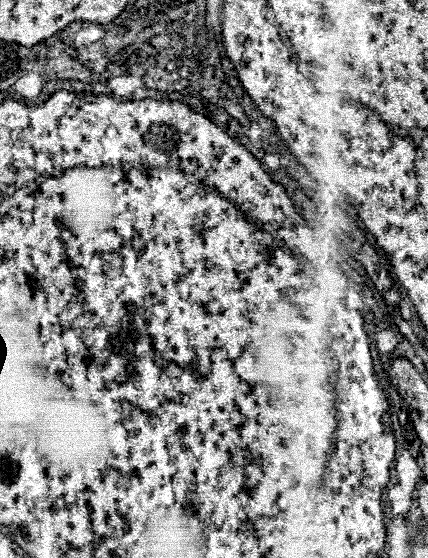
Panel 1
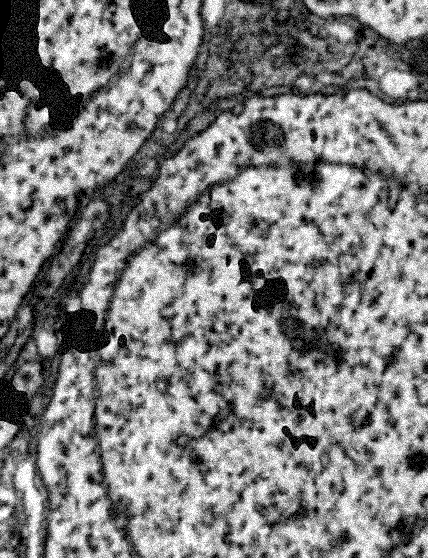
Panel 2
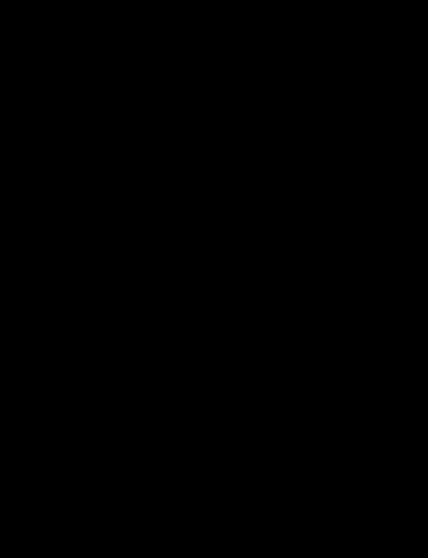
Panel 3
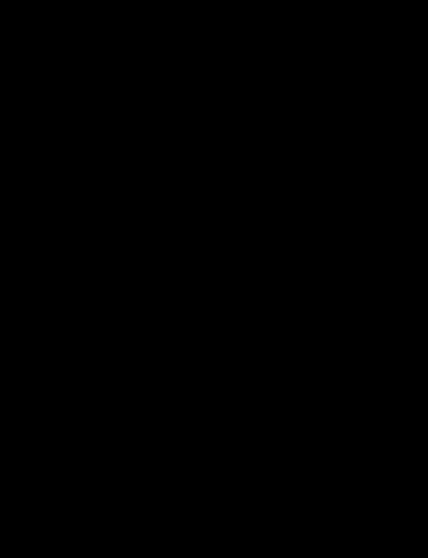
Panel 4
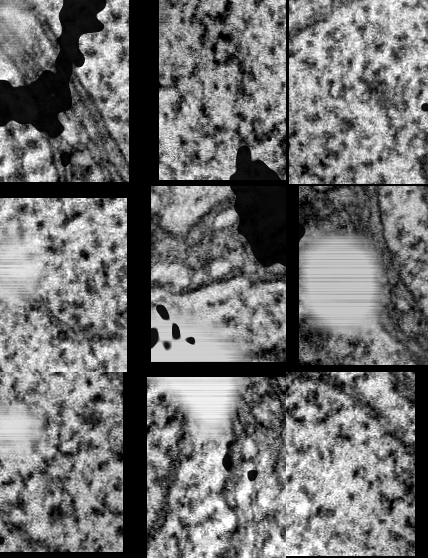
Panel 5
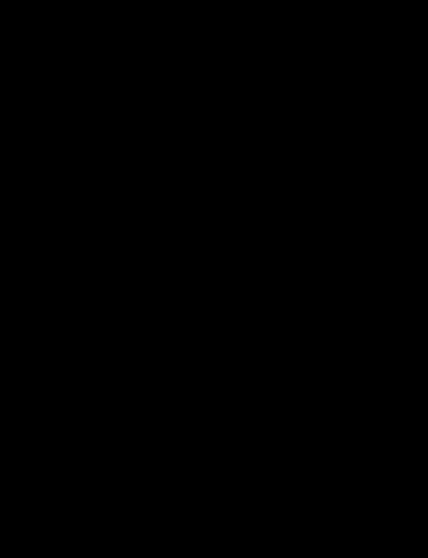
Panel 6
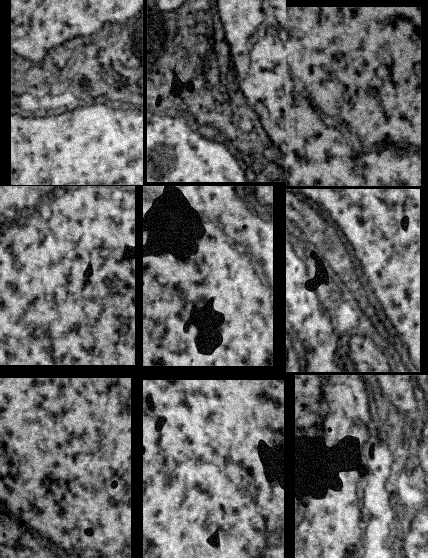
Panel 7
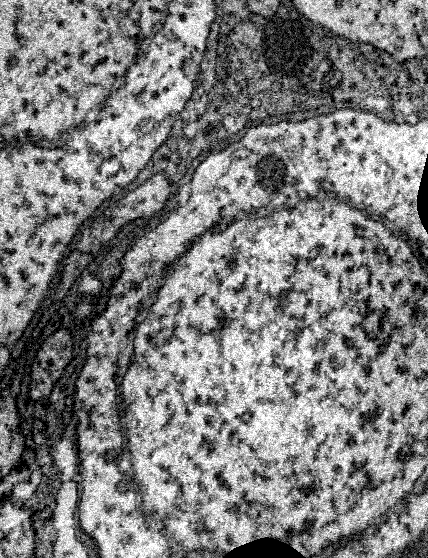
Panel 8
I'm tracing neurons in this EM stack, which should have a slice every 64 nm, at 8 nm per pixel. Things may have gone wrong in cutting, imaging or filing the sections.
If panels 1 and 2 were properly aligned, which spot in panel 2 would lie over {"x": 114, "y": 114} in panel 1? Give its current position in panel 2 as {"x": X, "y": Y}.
{"x": 313, "y": 107}

